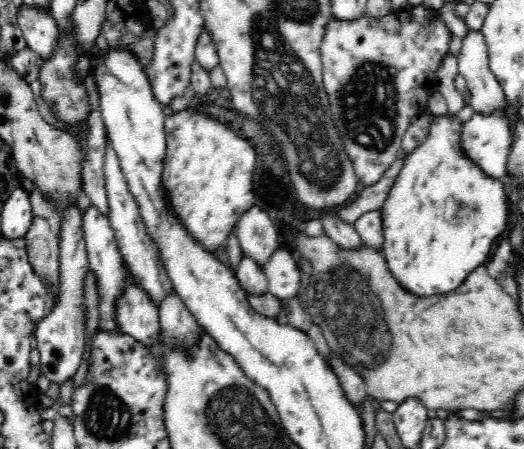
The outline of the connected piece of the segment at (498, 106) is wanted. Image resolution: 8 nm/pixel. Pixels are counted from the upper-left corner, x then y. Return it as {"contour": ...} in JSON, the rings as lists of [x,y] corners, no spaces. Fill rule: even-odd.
{"contour":[[[468,30],[457,63],[459,73],[466,79],[471,96],[469,106],[475,114],[490,116],[508,108],[507,96],[488,68],[485,40],[480,30]]]}

